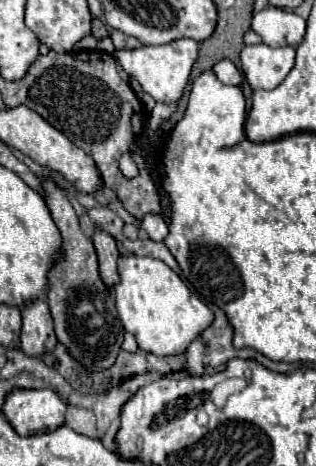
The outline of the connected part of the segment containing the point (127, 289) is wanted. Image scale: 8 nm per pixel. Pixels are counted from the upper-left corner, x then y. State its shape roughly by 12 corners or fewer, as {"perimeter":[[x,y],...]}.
{"perimeter":[[120,256],[118,316],[178,356],[214,312],[162,260]]}

